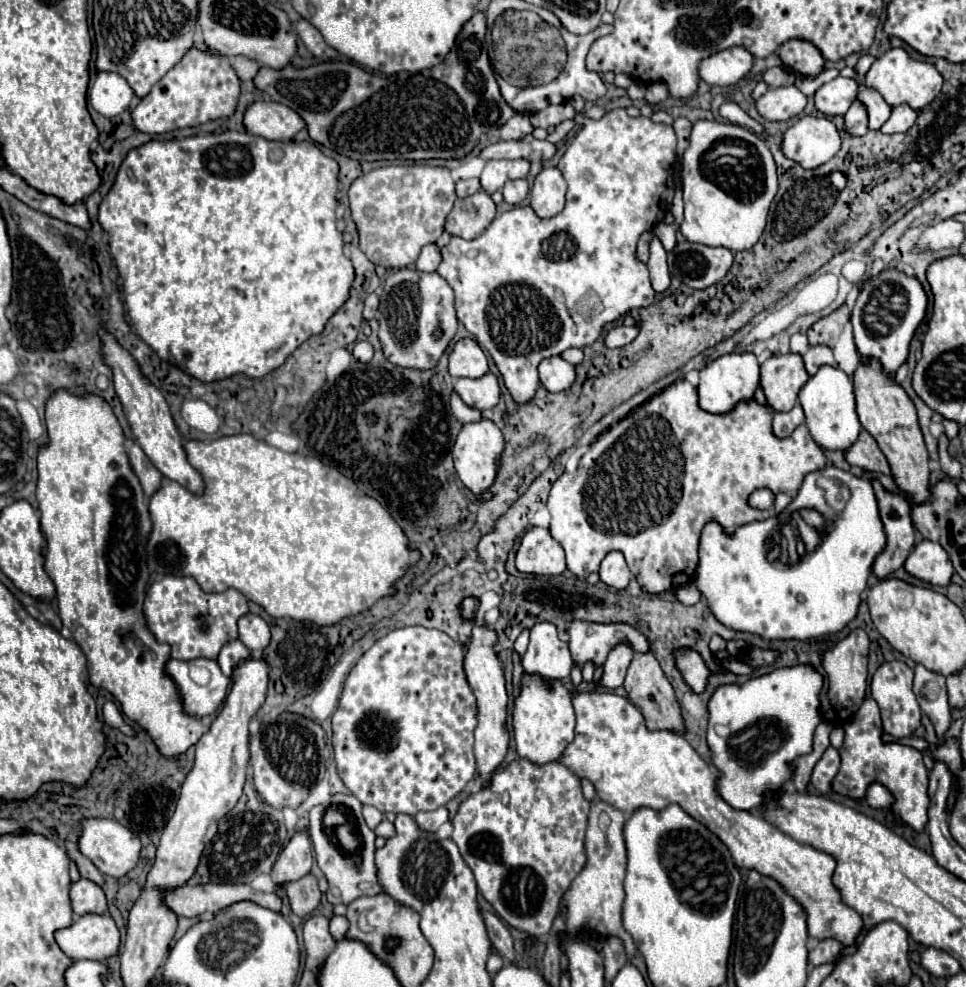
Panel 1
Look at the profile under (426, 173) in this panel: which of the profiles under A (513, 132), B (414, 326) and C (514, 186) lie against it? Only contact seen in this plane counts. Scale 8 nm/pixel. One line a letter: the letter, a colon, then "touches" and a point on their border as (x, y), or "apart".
A: apart
B: touches (400, 268)
C: apart

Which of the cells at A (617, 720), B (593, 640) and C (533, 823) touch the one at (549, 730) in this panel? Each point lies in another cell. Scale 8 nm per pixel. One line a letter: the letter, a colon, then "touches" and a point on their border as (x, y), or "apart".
A: touches (574, 728)
B: apart
C: touches (536, 762)

